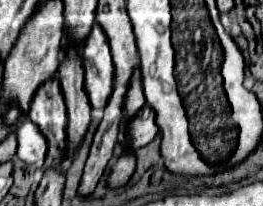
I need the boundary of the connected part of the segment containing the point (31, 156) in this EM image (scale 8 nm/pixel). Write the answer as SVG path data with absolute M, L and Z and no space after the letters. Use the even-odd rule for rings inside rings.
M27 119L23 127L17 131L17 157L29 165L41 165L47 153L47 141L43 133L37 127L31 127L31 121Z

